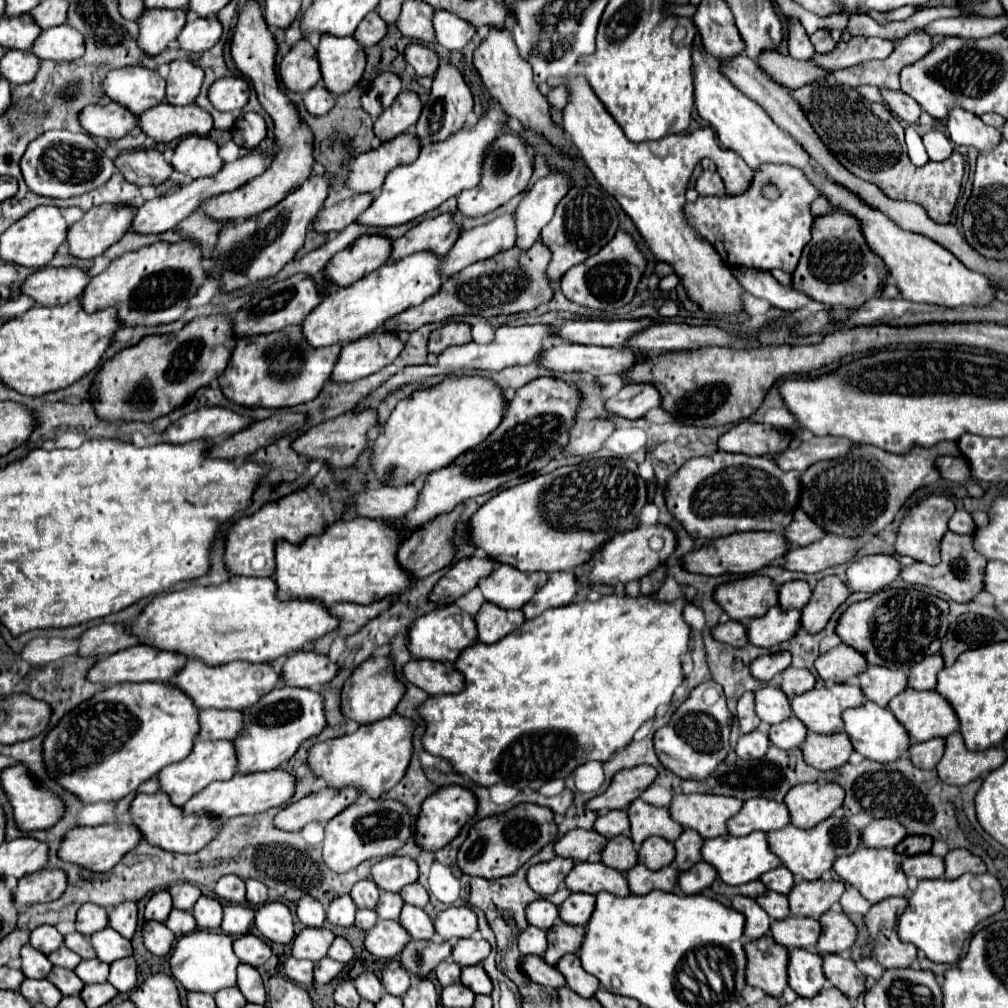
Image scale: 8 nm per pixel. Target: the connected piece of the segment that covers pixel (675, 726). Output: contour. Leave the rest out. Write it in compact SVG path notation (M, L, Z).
M704 682L696 686L688 700L674 712L674 720L654 734L654 746L660 762L680 778L702 780L716 772L720 762L728 756L730 748L732 714L726 706L722 686L716 682Z

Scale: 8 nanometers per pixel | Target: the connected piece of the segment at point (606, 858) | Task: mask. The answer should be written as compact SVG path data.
M616 836L608 840L604 852L602 852L602 862L606 866L612 866L620 872L628 872L632 866L638 864L638 854L634 850L634 842L628 836Z

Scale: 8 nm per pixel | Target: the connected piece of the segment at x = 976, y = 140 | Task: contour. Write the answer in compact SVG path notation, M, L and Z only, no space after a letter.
M952 108L946 116L950 140L958 146L974 146L980 152L990 152L1000 142L1000 132L984 124L976 114L962 108Z

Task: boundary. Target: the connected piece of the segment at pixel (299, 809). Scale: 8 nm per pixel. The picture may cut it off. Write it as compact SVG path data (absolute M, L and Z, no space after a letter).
M324 786L318 792L282 808L274 818L274 822L282 830L296 832L296 830L302 830L308 822L332 820L344 808L354 804L360 796L362 796L362 790L360 788L356 790L354 786L346 786L346 788Z

